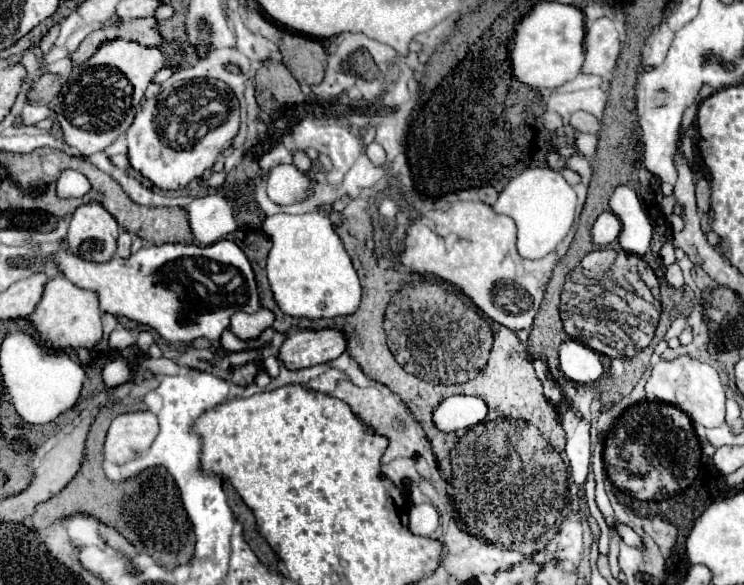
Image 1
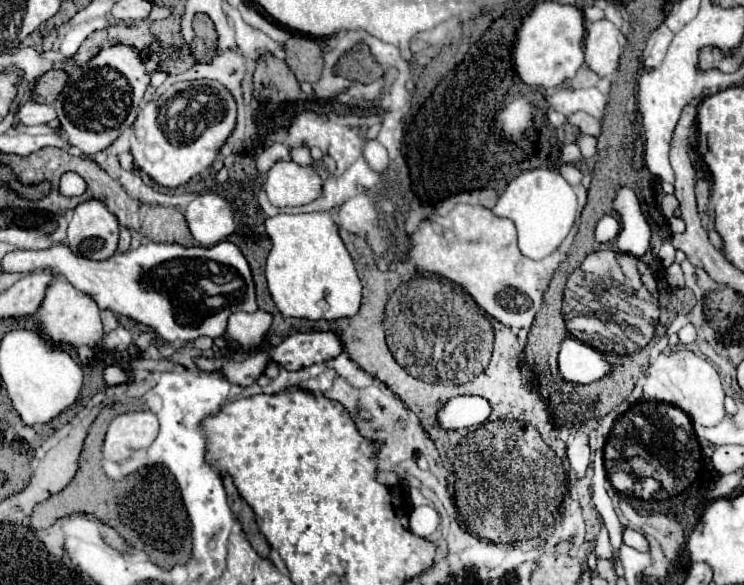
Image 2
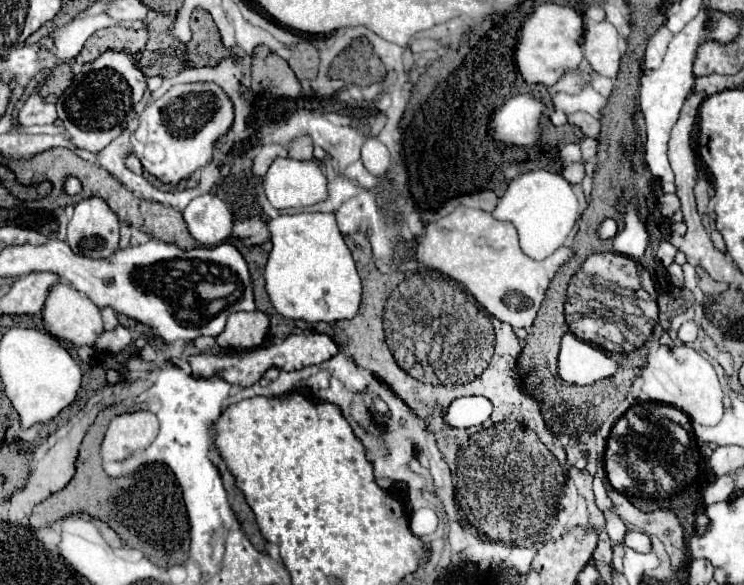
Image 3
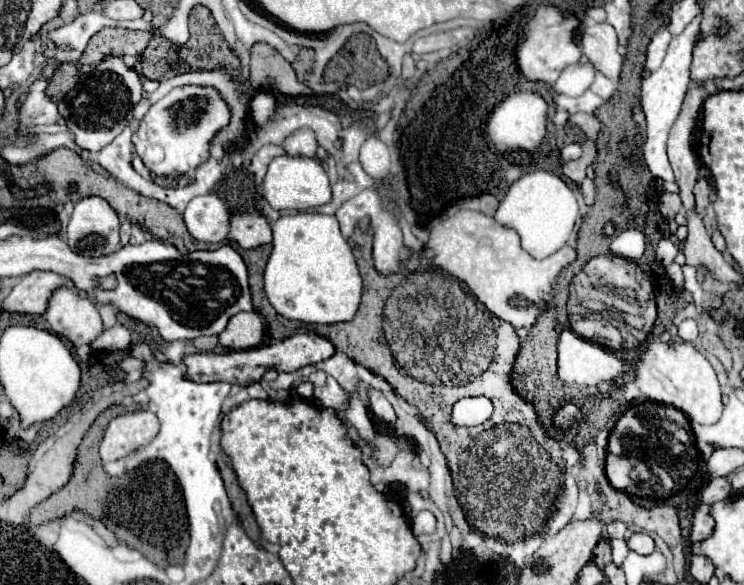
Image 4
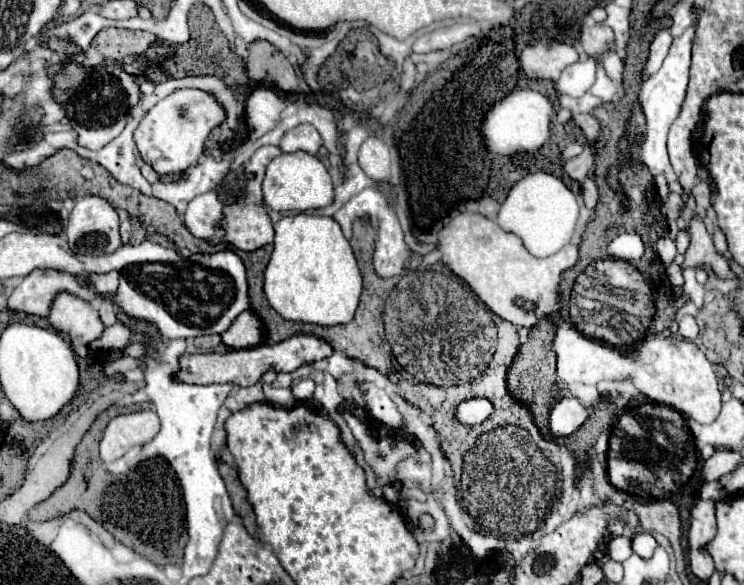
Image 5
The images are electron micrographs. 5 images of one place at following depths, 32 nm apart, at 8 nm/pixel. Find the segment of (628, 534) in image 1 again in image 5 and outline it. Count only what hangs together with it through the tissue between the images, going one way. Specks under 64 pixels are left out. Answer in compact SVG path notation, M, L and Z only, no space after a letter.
M642 532L632 538L632 548L640 558L652 558L652 554L656 550L656 540L650 534Z

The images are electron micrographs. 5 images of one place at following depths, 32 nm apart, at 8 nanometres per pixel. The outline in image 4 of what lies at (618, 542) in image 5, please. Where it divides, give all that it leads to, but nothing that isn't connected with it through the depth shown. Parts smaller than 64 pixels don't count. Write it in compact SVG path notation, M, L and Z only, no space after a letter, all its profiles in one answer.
M610 540L610 548L612 548L612 560L620 566L622 562L624 562L624 558L628 556L628 552L630 552L630 548L628 548L628 544L626 544L626 540Z

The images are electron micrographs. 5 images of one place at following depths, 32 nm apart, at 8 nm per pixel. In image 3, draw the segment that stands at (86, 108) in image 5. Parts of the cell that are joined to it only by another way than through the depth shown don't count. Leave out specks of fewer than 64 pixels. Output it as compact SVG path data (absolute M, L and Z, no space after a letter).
M112 50L104 52L90 64L74 64L74 72L76 76L72 86L56 102L58 116L78 148L100 152L136 118L134 106L142 100L146 90L146 76L130 54Z

